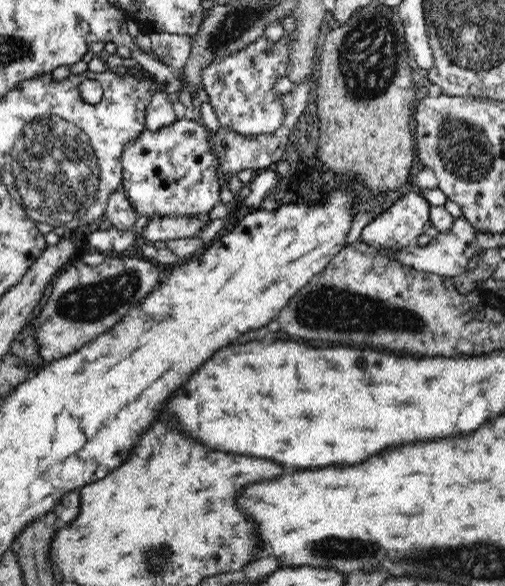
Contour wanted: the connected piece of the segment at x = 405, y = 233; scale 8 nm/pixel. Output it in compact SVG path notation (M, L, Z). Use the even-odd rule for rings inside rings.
M411 191L399 198L383 213L372 219L361 231L361 241L377 248L387 255L403 249L407 244L414 243L415 239L422 234L423 226L429 222L431 204L427 202L421 192Z

